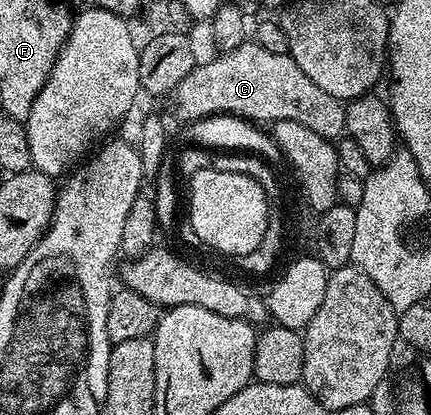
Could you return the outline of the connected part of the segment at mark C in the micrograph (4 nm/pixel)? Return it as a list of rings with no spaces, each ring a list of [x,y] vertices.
[[[247,40],[240,48],[217,55],[211,62],[195,65],[176,89],[178,110],[186,120],[213,114],[232,114],[255,124],[273,124],[280,120],[296,120],[320,136],[337,140],[346,134],[346,107],[336,96],[323,92],[292,60],[289,54],[267,52],[260,44]]]

